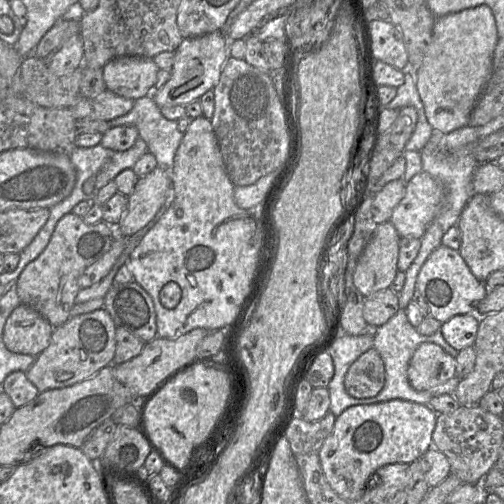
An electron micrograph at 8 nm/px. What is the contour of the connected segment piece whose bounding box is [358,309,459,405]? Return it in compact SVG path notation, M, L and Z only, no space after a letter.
M399 309L395 313L395 315L393 315L385 324L375 328L373 347L378 351L384 362L385 384L378 395L371 398L364 398L363 403L359 403L358 405L375 404L390 401L393 399L402 399L419 404L429 405L429 402L432 398L437 396L437 393L430 393L428 392L428 390L416 391L411 387L407 377L409 362L415 350L423 342L435 343L441 346L448 354L450 354L455 359L458 356L459 351L454 349L446 342L440 329L432 335L422 335L418 333L416 328L409 322L406 315L406 310L404 309Z

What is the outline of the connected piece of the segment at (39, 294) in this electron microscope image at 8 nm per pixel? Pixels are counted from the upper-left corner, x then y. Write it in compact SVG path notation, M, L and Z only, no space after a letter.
M74 213L64 215L57 223L50 241L43 252L21 272L17 281L17 294L22 304L38 311L53 327L70 318L75 298L80 291L79 277L87 267L109 251L116 239L116 225L104 221L86 224Z

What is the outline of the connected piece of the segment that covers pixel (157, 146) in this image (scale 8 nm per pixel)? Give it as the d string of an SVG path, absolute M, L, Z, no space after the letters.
M151 94L134 100L134 106L127 114L114 118L109 124L111 127L136 127L148 151L155 156L158 167L171 172L184 133L178 130L177 121L162 115Z

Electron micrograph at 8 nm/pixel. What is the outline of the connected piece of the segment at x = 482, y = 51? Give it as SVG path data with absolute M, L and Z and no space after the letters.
M487 5L436 17L430 44L417 71L417 90L433 129L447 134L469 124L470 114L491 77L493 53L498 39L495 18Z

